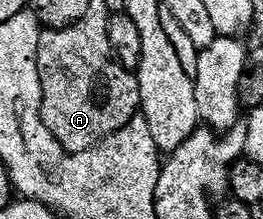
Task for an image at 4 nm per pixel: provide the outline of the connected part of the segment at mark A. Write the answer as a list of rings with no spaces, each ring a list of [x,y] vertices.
[[[72,27],[41,32],[36,56],[42,83],[40,117],[67,153],[93,149],[105,137],[126,127],[142,109],[135,72],[125,69],[107,52],[88,53],[76,32]]]

